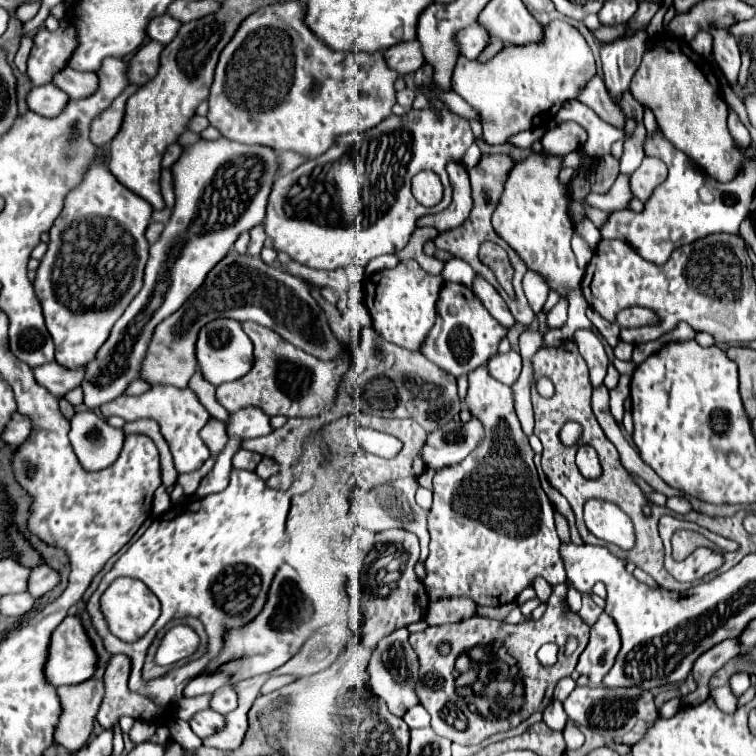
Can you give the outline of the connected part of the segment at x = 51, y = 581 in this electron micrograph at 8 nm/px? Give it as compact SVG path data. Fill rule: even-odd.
M39 565L31 571L31 575L27 579L27 593L37 599L37 597L45 595L47 591L51 591L57 583L59 583L57 571L53 571L47 565Z

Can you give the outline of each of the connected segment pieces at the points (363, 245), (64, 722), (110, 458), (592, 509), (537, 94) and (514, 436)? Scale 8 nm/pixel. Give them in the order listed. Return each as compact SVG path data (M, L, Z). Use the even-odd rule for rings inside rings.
M437 101L431 103L435 111L423 109L407 111L401 117L391 115L373 127L373 159L365 161L361 189L355 195L357 201L343 201L343 195L337 195L331 169L335 157L347 155L355 143L363 143L365 135L345 135L337 139L325 155L305 161L295 171L281 175L273 183L267 217L263 221L273 247L287 253L299 265L325 271L347 265L365 267L373 257L401 251L409 243L415 221L421 215L439 213L439 209L449 207L451 185L445 165L449 161L459 163L475 141L469 121L453 117L453 113L447 113L445 105L437 105ZM423 169L437 173L443 183L443 199L433 207L419 205L411 193L411 177Z
M89 679L79 685L57 689L61 715L53 739L65 749L81 749L93 731L93 721L103 697L103 681Z
M93 411L75 413L69 439L85 471L101 471L115 463L123 445L123 431L111 427Z
M601 499L587 501L585 523L595 537L607 543L615 543L623 551L629 551L635 545L633 523L621 509L617 509L617 505L609 501L601 501Z
M553 21L549 27L545 27L545 41L541 41L541 45L525 45L525 47L509 45L501 53L497 53L489 63L459 57L455 63L451 87L481 113L483 139L489 145L499 145L519 131L545 127L547 123L551 123L557 111L563 107L563 103L575 99L581 85L585 85L585 81L593 75L595 75L595 59L583 35L567 21Z
M483 365L469 373L465 403L471 415L481 419L485 429L493 429L493 435L509 435L509 441L507 437L493 437L491 453L491 441L483 439L477 445L477 451L465 461L435 473L433 507L427 515L431 543L423 585L429 601L469 597L481 607L497 607L515 601L525 587L533 585L535 577L543 577L549 585L565 583L567 577L559 557L561 539L555 529L555 511L539 485L537 469L533 465L533 449L515 415L511 389L489 377ZM483 459L487 461L487 477L481 477Z

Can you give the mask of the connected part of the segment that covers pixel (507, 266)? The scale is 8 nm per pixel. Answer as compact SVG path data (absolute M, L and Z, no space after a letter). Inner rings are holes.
M483 243L481 251L479 251L479 259L495 273L495 277L497 277L499 285L505 289L505 293L513 295L513 285L511 285L513 267L507 259L507 253L495 243Z

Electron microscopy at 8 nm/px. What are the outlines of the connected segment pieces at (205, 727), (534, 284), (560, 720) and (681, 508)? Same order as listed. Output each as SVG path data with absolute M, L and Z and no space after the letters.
M205 709L205 711L199 711L195 713L191 719L189 719L189 725L193 729L195 735L199 737L209 737L209 733L215 733L217 729L223 727L223 715L211 711L211 709Z
M527 271L523 277L523 291L525 291L525 297L527 297L533 313L539 313L545 299L547 299L549 287L545 283L541 283L541 277L537 277L537 273Z
M553 701L545 711L543 711L543 723L547 727L553 727L553 729L563 729L565 723L567 723L567 717L565 717L565 711L561 709L561 703L559 701Z
M671 497L671 499L667 501L667 507L669 507L671 511L675 511L675 513L681 513L681 515L685 515L685 513L691 511L691 503L689 503L689 499L685 499L685 497Z

